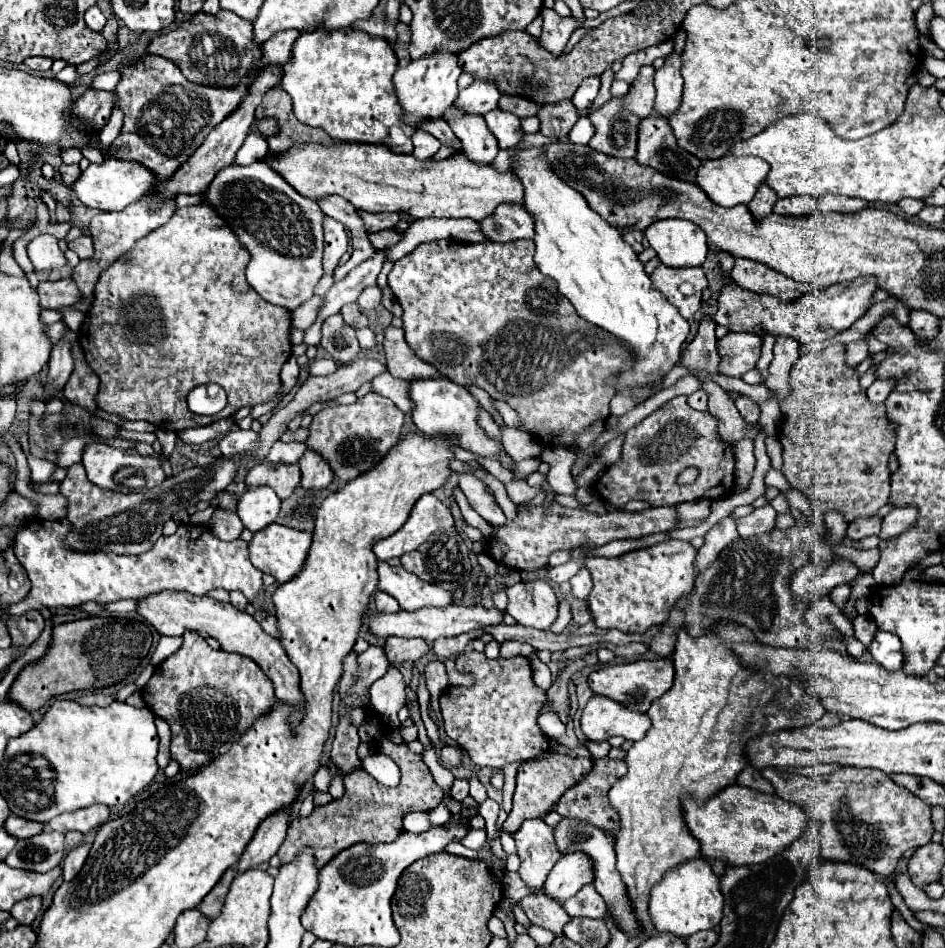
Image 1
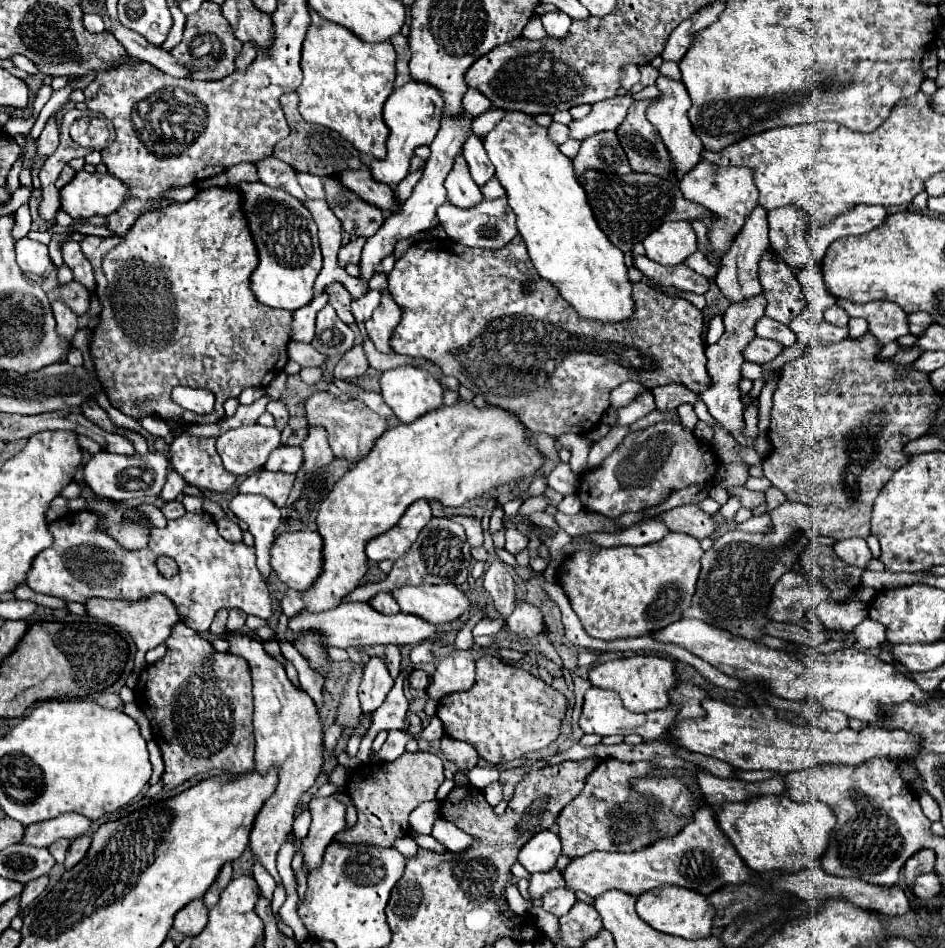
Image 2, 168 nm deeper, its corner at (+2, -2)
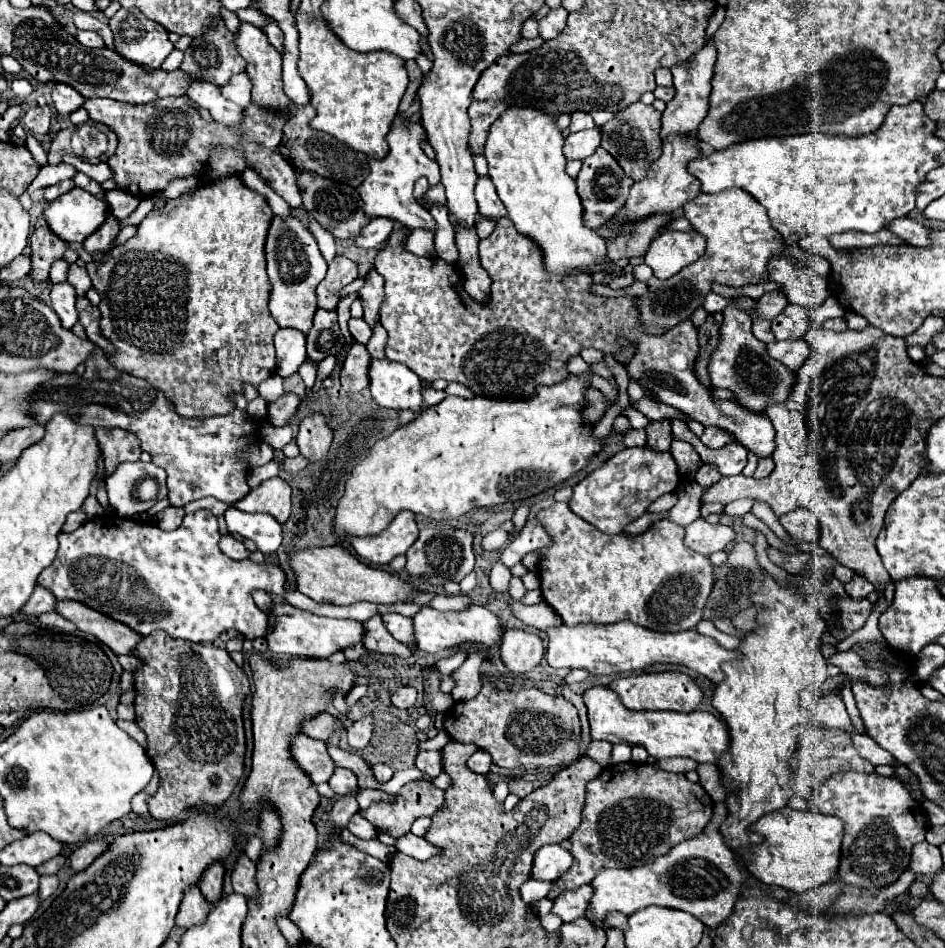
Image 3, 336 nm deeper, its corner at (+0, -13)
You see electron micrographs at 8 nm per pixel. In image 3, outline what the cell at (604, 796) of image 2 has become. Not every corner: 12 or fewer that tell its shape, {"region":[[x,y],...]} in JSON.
{"region":[[649,763],[587,783],[549,893],[653,863],[709,823],[699,783]]}

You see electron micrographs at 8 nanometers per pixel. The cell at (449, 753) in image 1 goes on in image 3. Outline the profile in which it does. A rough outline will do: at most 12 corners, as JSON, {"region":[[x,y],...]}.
{"region":[[479,749],[469,757],[471,771],[487,775],[491,755]]}

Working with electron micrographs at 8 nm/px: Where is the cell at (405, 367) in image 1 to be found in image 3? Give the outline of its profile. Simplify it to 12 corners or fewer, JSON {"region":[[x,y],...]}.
{"region":[[369,269],[359,289],[365,321],[373,327],[383,301],[383,279]]}

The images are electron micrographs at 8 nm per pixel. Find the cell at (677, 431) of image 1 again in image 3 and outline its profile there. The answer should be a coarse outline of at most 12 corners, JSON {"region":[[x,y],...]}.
{"region":[[623,449],[573,489],[569,509],[607,535],[675,491],[671,453]]}

